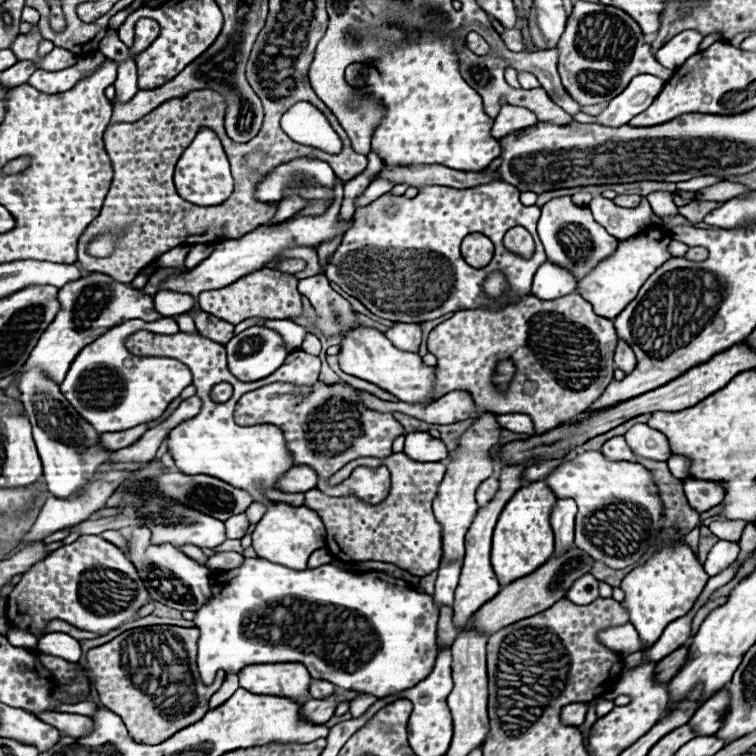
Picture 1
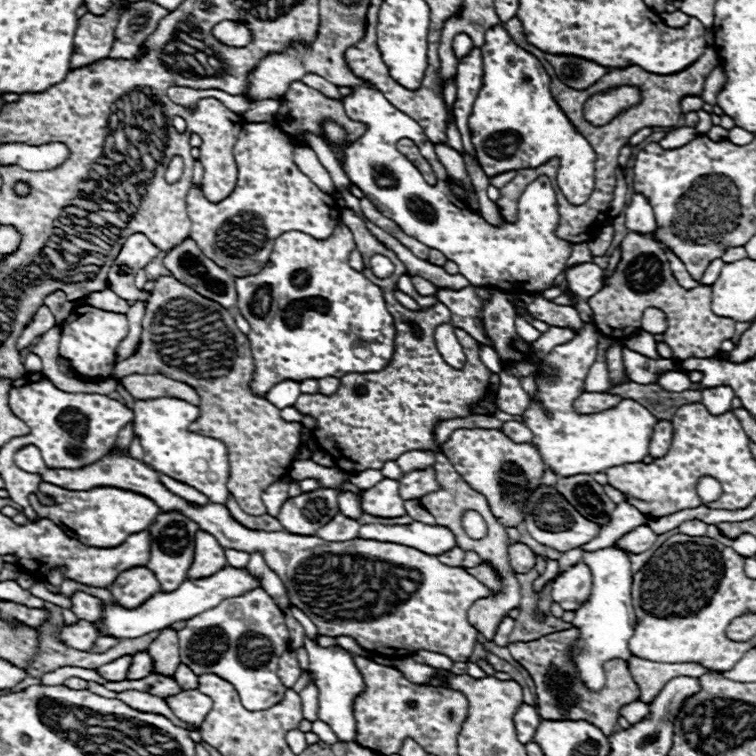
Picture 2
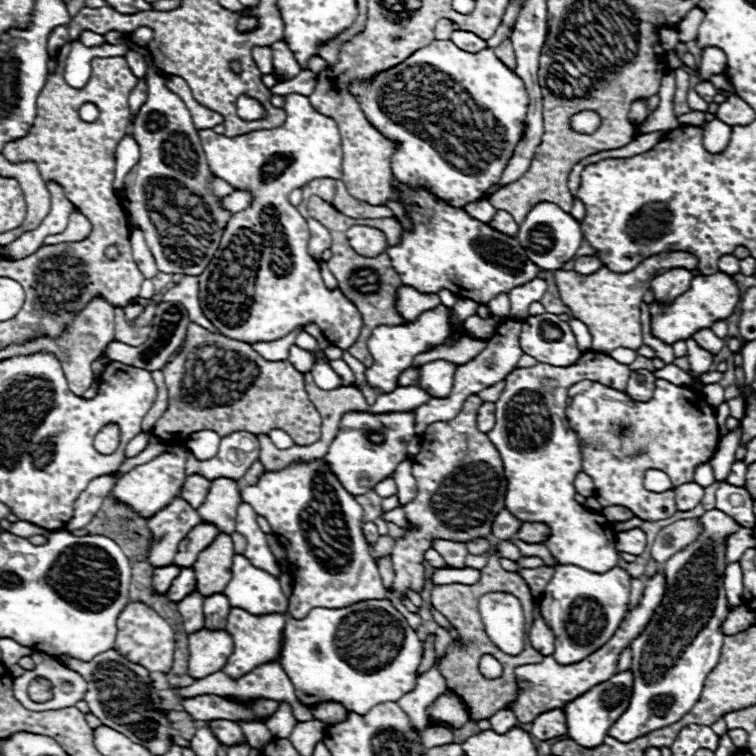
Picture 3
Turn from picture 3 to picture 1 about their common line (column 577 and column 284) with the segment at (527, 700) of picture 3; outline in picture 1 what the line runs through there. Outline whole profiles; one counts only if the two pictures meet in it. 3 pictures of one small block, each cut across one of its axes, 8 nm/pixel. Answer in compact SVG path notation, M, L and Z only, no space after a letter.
M250 664L238 672L240 686L252 694L282 696L296 702L308 698L310 674L304 664Z

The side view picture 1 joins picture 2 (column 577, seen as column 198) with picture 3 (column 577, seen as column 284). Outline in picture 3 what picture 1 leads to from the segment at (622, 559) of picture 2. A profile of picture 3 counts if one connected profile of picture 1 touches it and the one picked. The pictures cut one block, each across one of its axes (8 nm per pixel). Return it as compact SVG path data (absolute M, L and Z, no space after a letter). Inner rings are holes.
M572 564L556 566L554 576L546 584L546 590L540 598L540 614L556 636L556 650L552 656L558 664L580 662L614 636L614 632L618 630L620 622L628 612L630 580L632 576L620 566L604 574L594 574ZM554 602L558 604L558 610L554 608L552 614L550 606Z

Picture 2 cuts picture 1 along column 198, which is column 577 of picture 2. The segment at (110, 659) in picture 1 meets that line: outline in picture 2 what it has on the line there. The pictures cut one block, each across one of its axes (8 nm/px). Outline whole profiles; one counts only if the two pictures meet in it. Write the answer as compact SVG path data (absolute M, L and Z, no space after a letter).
M570 628L570 630L542 636L532 642L514 642L508 648L510 648L514 660L518 660L528 670L528 674L532 676L532 680L536 684L536 696L538 696L536 708L538 708L540 718L544 718L544 720L590 720L592 724L598 724L598 728L602 728L602 732L610 734L616 730L616 718L620 716L618 710L622 708L622 704L638 700L638 686L634 684L626 662L608 660L604 664L606 686L600 692L586 690L580 684L574 668L570 668L570 662L564 654L566 648L576 638L578 638L578 630Z

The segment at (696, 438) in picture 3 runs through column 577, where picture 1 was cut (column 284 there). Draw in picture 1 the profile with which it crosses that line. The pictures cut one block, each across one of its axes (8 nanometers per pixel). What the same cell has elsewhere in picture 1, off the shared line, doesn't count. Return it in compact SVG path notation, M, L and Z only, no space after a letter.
M274 382L268 386L262 386L258 390L246 392L234 410L234 420L242 426L254 426L254 424L276 424L282 428L288 450L294 456L294 464L308 464L312 466L320 480L316 488L322 488L328 496L342 496L360 492L356 488L344 486L342 482L336 486L330 486L328 480L332 474L336 474L346 462L356 460L360 456L374 456L374 458L386 458L392 454L392 442L398 436L404 436L406 430L398 420L394 420L392 414L380 414L370 412L354 394L352 388L346 386L326 386L324 382L318 382L312 388L298 388L292 384Z

